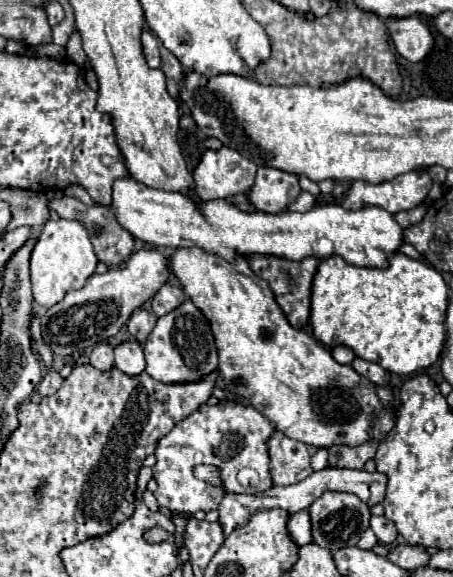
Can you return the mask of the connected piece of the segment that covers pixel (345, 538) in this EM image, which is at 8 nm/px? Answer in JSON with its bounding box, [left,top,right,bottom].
[310,491,370,553]

